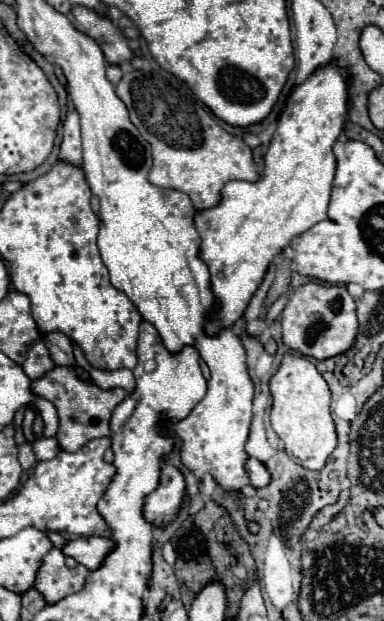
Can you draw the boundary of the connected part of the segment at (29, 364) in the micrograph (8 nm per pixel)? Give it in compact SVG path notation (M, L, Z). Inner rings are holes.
M38 338L38 340L32 344L32 348L28 350L22 368L24 368L24 372L26 372L32 380L34 380L34 378L40 378L42 374L46 374L48 370L54 368L54 362L52 362L52 358L50 358L50 354L48 354L48 348L44 346L44 342L42 342L40 338Z

